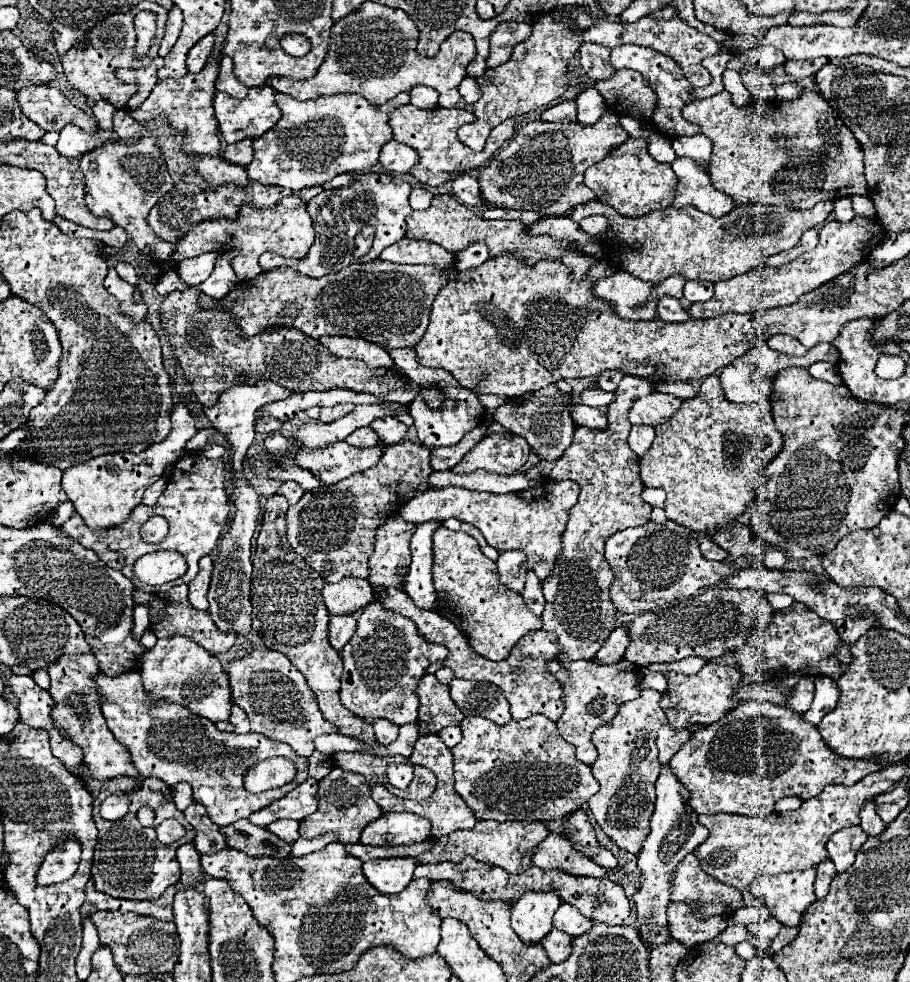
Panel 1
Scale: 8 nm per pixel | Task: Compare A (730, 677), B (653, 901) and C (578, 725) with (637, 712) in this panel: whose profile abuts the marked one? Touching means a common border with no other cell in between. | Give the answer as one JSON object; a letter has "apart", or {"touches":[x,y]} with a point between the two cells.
{"A":{"touches":[662,708]},"B":{"touches":[653,809]},"C":{"touches":[607,722]}}

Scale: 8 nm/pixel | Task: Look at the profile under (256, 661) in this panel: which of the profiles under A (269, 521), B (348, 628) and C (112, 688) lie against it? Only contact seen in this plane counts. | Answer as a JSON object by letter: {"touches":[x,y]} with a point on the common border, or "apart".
{"A":{"touches":[307,683]},"B":"apart","C":{"touches":[281,741]}}

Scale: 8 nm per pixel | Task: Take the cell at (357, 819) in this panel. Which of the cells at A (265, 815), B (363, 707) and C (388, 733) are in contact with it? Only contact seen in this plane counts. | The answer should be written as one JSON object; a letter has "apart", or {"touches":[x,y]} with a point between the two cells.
{"A":{"touches":[317,803]},"B":"apart","C":"apart"}

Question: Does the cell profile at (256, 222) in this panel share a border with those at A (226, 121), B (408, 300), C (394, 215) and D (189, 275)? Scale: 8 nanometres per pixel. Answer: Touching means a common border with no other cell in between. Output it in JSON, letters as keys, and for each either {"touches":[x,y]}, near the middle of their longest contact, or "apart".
{"A":"apart","B":{"touches":[250,279]},"C":{"touches":[285,256]},"D":{"touches":[197,256]}}

